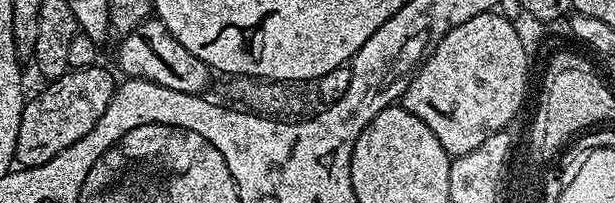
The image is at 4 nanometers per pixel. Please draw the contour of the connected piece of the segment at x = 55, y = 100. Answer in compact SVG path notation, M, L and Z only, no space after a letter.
M100 64L86 69L70 69L63 76L50 80L42 93L28 98L19 119L16 164L21 167L42 165L51 160L59 151L79 143L97 126L103 111L113 98L115 80Z

